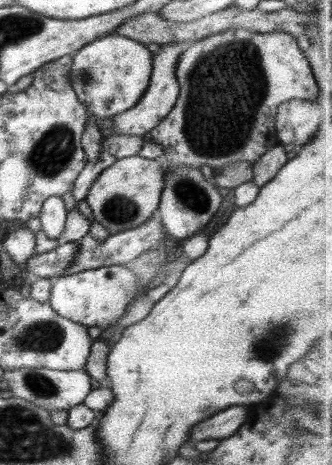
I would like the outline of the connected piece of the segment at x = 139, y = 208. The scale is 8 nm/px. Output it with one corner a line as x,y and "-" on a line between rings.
138,155
121,158
102,170
84,200
91,207
96,222
111,234
123,232
144,224
158,211
160,196
165,187
164,174
165,166
161,160

